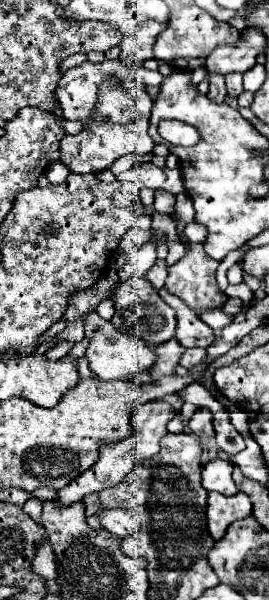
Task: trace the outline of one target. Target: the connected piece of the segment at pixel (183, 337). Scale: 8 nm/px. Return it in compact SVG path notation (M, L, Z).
M161 289L159 295L163 297L163 301L169 301L169 305L177 313L175 337L185 349L189 349L189 347L203 347L203 349L207 349L215 341L213 329L209 325L205 325L195 315L195 311L189 311L189 307L185 307L185 303L181 303L181 299L177 299L177 295L169 295L169 291L165 291L165 289Z

